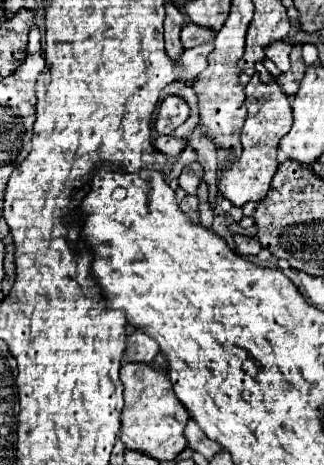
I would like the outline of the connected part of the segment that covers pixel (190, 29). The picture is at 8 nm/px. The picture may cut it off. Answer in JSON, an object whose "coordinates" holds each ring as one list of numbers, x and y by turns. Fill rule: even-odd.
{"coordinates":[[188,23,188,25,182,27,182,43,184,43,186,49,196,47,196,45,202,45,202,43,210,43,214,37,216,37,214,31,204,29,204,27,198,27,194,23]]}

